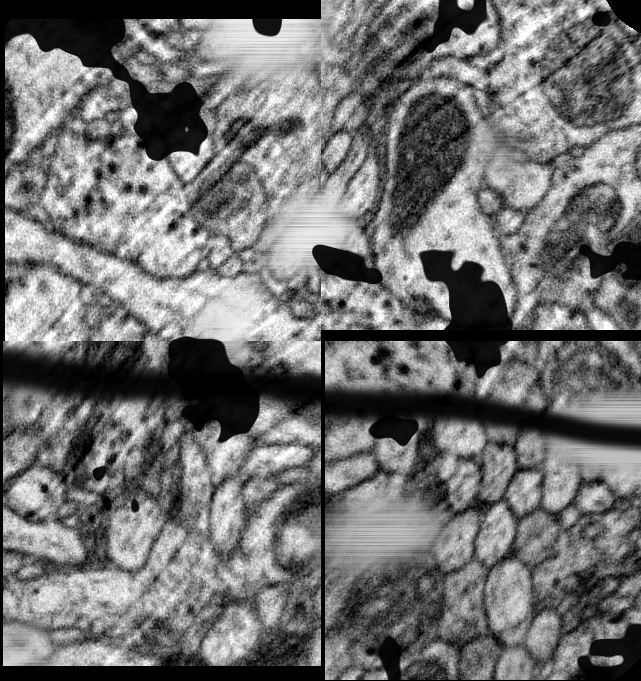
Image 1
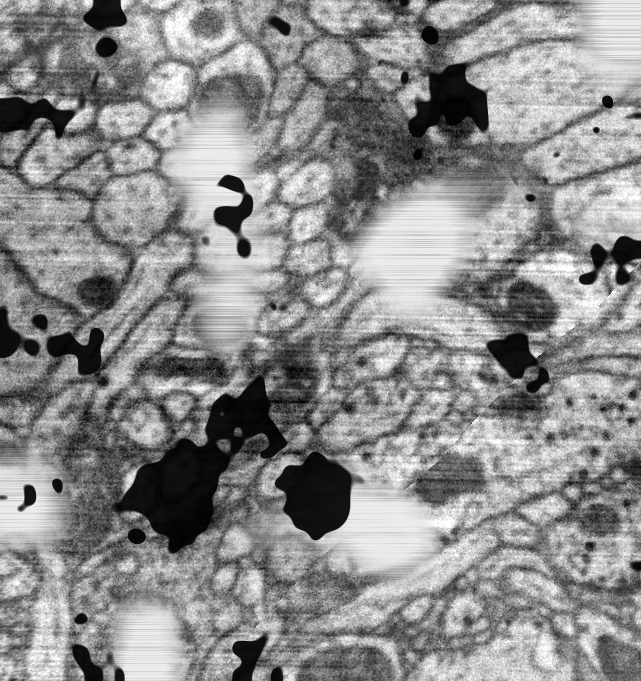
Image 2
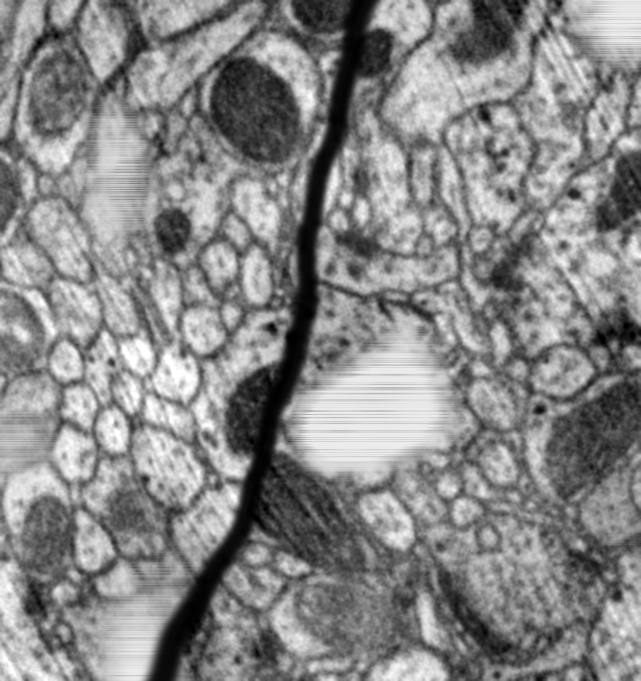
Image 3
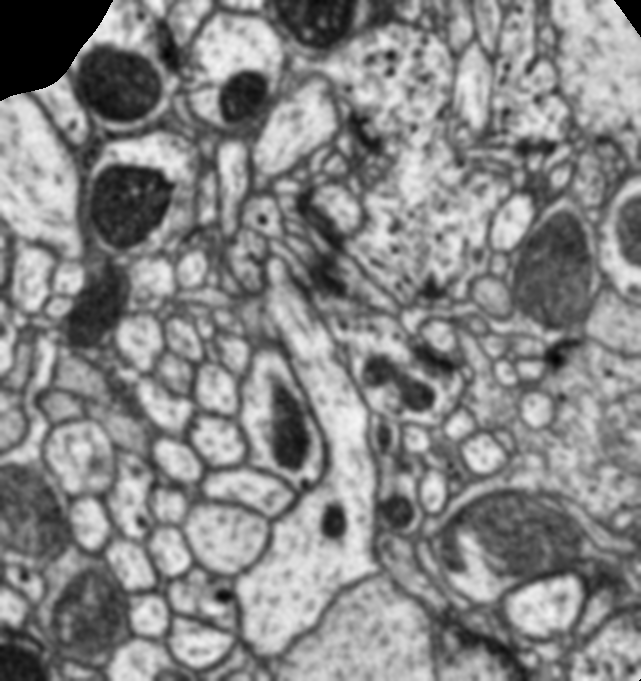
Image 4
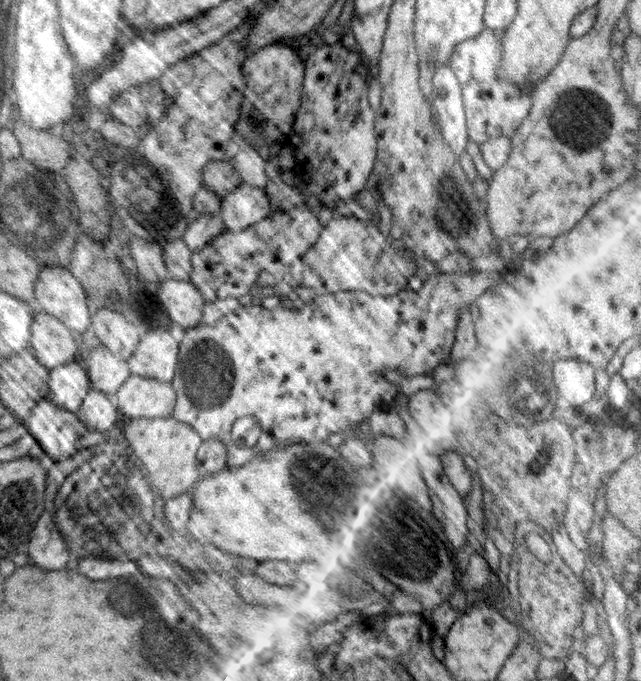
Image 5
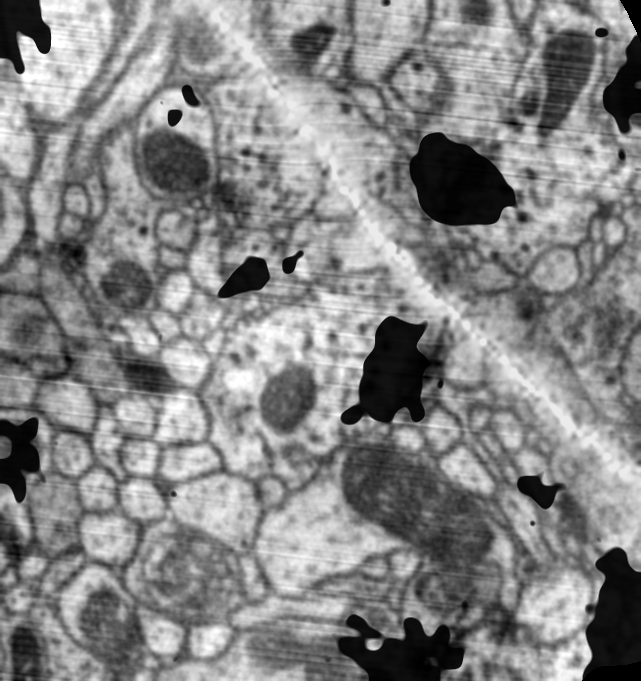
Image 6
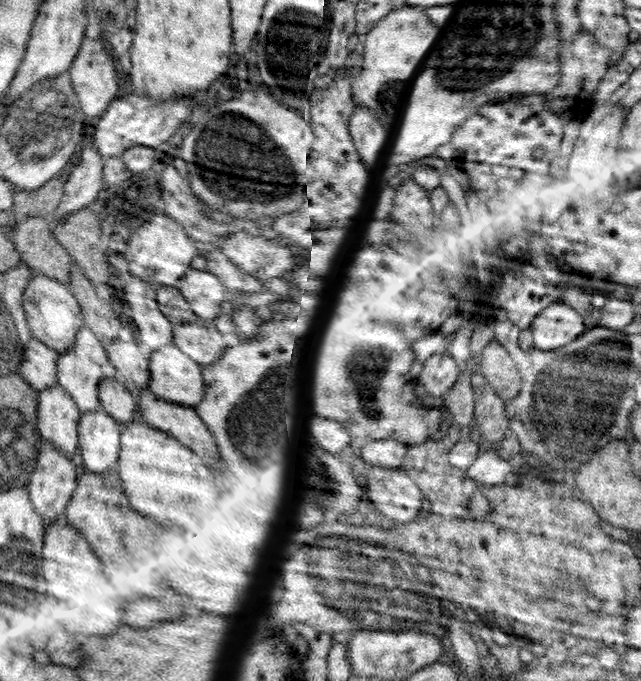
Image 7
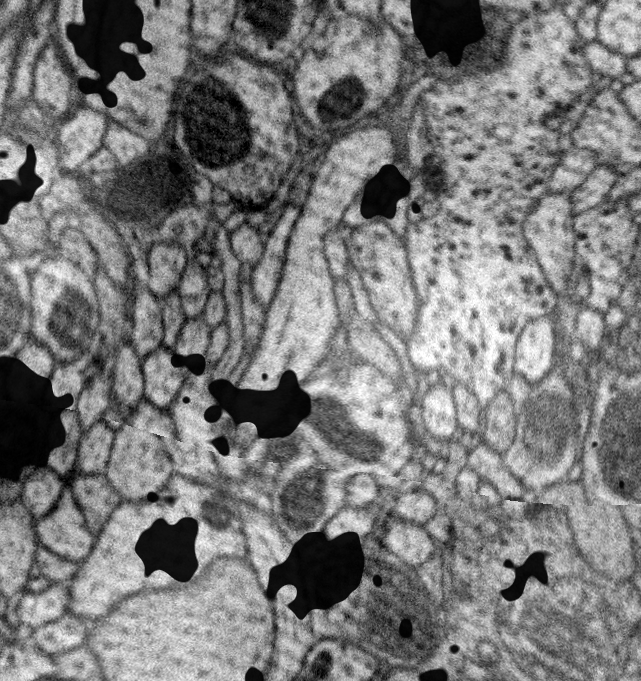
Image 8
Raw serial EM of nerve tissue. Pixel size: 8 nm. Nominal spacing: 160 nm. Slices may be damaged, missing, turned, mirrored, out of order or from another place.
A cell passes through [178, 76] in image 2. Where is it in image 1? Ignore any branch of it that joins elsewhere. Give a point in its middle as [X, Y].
[495, 537]

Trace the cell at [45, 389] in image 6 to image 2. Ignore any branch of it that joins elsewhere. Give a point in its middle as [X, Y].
[230, 101]

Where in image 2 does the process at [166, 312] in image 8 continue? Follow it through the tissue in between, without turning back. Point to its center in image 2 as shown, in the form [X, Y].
[275, 217]

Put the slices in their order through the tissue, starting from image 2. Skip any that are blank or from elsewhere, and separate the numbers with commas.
2, 8, 4, 7, 3, 6, 5, 1

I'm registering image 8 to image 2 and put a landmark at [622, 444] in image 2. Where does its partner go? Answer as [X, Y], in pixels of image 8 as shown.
[518, 112]

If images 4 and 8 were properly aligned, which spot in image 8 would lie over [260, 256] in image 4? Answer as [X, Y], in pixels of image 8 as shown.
[304, 265]

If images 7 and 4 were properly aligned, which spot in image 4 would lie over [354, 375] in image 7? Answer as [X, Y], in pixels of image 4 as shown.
[390, 372]

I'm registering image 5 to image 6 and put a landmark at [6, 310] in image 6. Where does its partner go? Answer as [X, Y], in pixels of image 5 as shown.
[24, 191]

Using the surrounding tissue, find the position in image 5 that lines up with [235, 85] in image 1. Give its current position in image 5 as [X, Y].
[601, 469]

